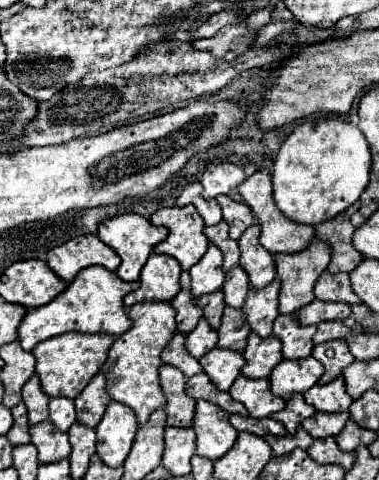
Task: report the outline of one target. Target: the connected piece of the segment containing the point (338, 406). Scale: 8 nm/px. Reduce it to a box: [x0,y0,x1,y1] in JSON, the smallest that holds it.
[304,377,354,411]

